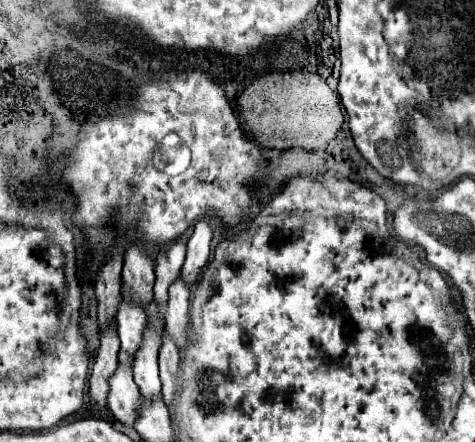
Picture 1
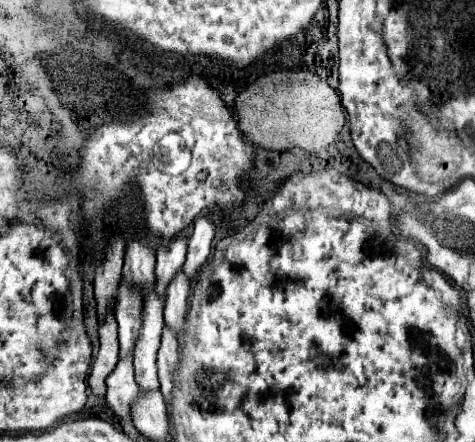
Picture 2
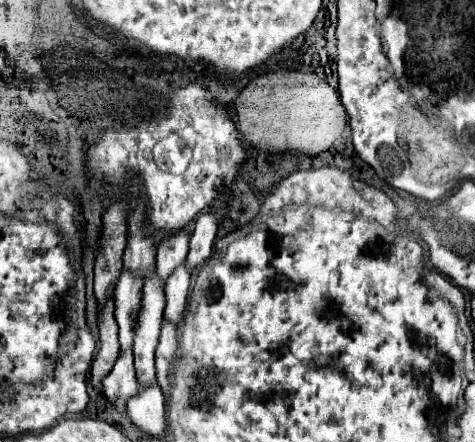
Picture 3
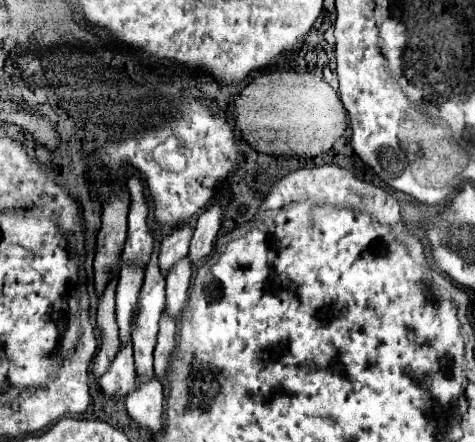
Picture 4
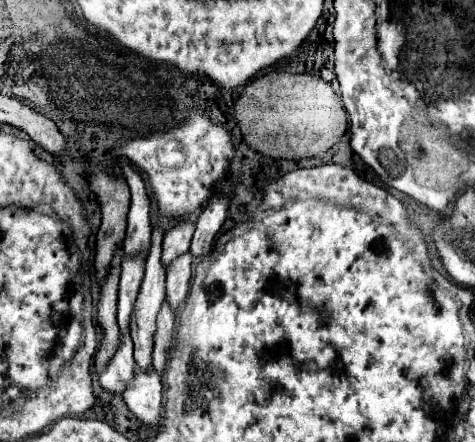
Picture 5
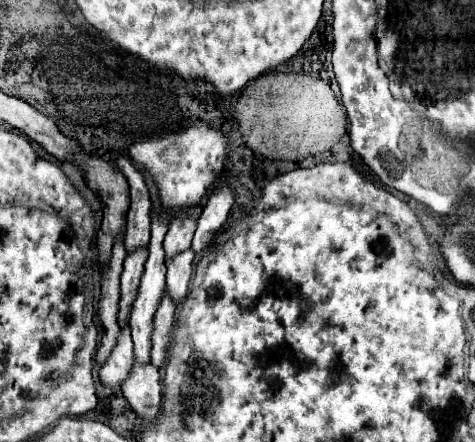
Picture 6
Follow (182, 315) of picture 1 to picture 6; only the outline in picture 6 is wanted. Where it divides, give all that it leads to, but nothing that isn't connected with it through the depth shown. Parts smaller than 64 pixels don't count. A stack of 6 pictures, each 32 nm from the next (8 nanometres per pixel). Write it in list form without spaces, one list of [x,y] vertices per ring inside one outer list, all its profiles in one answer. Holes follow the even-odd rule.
[[[184,250],[180,256],[172,256],[172,260],[166,262],[168,276],[166,276],[166,288],[168,294],[174,298],[174,302],[180,302],[188,294],[188,284],[192,278],[192,264],[194,264],[194,252]]]

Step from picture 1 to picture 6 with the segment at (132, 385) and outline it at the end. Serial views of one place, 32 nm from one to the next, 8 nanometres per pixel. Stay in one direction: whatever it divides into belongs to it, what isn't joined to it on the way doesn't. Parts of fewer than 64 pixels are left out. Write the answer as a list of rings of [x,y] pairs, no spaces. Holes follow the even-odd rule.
[[[124,324],[114,350],[110,352],[108,360],[100,368],[100,380],[106,386],[120,388],[120,382],[128,376],[128,370],[130,370],[132,362],[134,362],[134,354],[132,354],[130,328],[128,328],[128,324]]]

